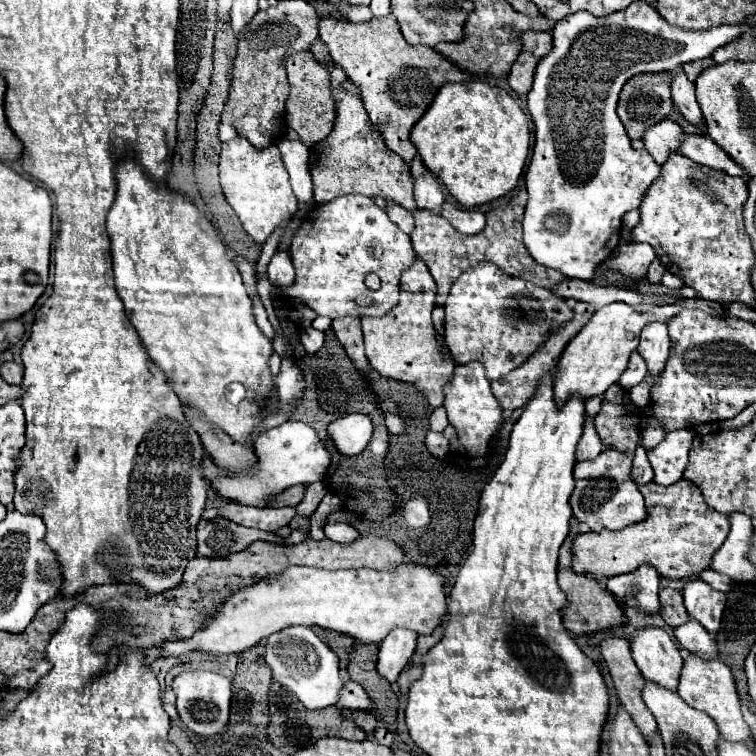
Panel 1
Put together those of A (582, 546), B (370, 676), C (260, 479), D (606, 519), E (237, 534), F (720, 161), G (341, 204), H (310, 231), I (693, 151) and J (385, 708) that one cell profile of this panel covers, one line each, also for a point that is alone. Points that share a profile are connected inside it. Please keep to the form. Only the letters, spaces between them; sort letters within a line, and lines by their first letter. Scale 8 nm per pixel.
A
B J
C
D
E
F I
G H

